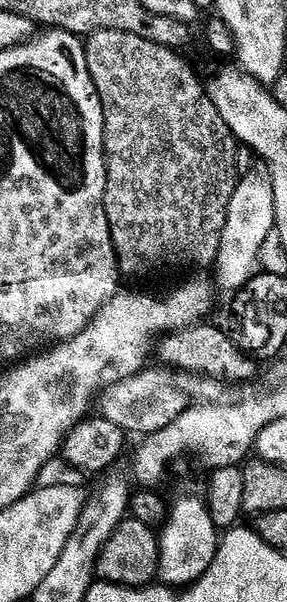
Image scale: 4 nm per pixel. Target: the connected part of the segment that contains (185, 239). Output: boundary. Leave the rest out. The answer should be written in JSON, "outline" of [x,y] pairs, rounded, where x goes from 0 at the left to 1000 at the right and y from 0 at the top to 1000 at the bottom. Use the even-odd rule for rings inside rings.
{"outline":[[[429,50],[324,53],[296,71],[307,120],[345,154],[362,178],[366,277],[376,281],[373,314],[362,317],[362,350],[373,354],[394,410],[404,414],[411,449],[425,458],[505,457],[582,440],[728,440],[739,442],[767,417],[774,384],[791,372],[794,344],[826,311],[833,282],[826,261],[840,252],[833,236],[791,208],[742,168],[718,158],[718,146],[697,138],[662,108],[613,83],[512,68]]]}

